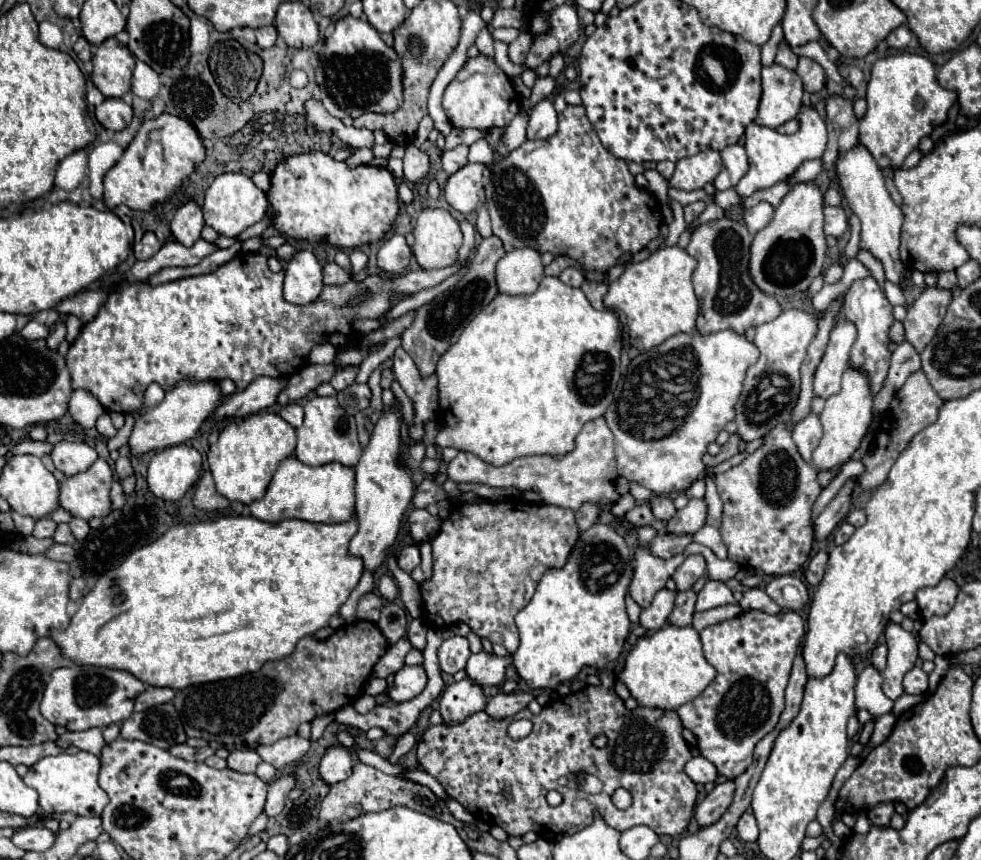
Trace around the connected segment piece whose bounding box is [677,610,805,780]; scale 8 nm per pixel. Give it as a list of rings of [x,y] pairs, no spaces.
[[[749,610],[739,614],[737,618],[707,626],[701,630],[703,654],[705,660],[717,670],[717,678],[705,688],[701,696],[683,704],[677,712],[685,728],[689,728],[697,736],[697,746],[701,756],[711,760],[719,774],[733,780],[743,774],[749,764],[753,762],[753,748],[755,744],[765,738],[777,724],[779,714],[785,708],[785,686],[789,682],[791,664],[797,652],[801,638],[805,636],[805,624],[797,612],[781,612],[781,614],[765,614],[759,610]]]

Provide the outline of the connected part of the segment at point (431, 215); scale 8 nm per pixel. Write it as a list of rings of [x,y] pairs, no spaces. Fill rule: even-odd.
[[[425,208],[417,218],[413,236],[413,254],[421,268],[451,266],[463,240],[459,222],[441,208]]]

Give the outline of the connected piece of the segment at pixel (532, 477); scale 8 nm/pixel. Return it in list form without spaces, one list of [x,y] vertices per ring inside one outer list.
[[[595,418],[587,422],[575,438],[575,448],[561,460],[553,456],[527,456],[517,458],[505,466],[491,466],[477,458],[471,452],[459,452],[447,468],[449,480],[461,482],[479,482],[495,488],[517,488],[519,492],[535,492],[541,502],[555,504],[577,512],[585,502],[597,504],[599,508],[611,506],[619,500],[615,490],[615,452],[613,452],[613,432],[609,430],[605,418]]]

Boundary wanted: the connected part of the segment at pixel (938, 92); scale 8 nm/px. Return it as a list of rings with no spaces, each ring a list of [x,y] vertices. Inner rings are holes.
[[[911,52],[881,58],[873,64],[867,86],[867,114],[859,126],[859,142],[873,154],[879,168],[899,168],[923,136],[947,120],[947,112],[957,100],[955,90],[945,90],[937,82],[935,64]]]

